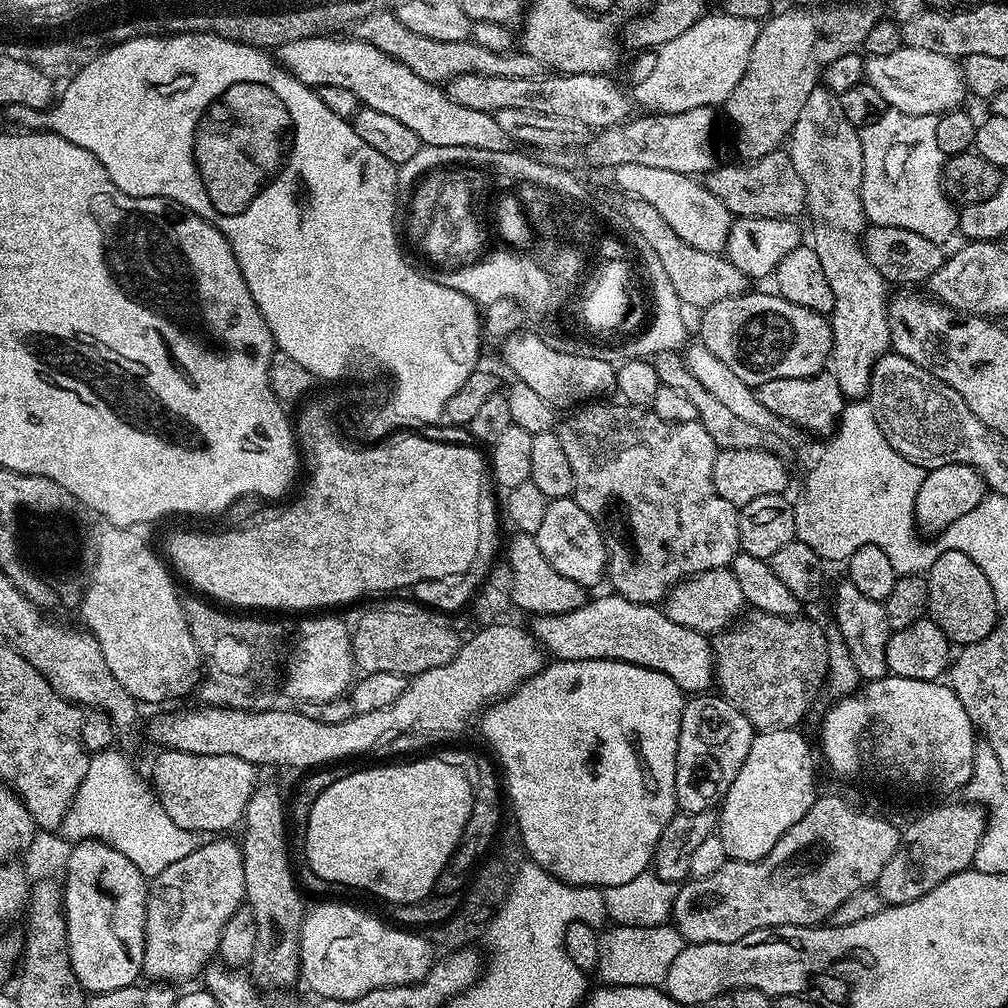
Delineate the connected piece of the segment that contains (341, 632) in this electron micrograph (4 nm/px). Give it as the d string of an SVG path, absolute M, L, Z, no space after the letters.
M314 614L303 620L290 642L284 666L284 692L299 703L320 703L343 697L354 675L355 660L352 652L352 636L349 625L345 625L334 614Z

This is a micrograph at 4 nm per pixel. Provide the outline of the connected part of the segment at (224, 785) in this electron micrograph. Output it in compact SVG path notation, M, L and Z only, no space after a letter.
M164 750L159 754L161 756L152 764L150 784L160 805L166 810L170 822L174 822L174 826L182 826L182 830L190 830L197 834L224 834L227 833L224 832L227 828L232 828L235 824L237 827L243 821L246 806L258 787L257 765L233 756L203 756L193 752L171 750Z

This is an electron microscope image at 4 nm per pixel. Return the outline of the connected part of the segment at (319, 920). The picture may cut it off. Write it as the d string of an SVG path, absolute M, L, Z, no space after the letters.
M320 904L304 917L300 928L300 980L308 983L317 997L325 1000L353 1000L362 998L379 988L393 988L417 984L431 970L434 963L434 948L427 939L415 936L415 931L403 927L391 928L380 924L376 916L355 908L352 904Z

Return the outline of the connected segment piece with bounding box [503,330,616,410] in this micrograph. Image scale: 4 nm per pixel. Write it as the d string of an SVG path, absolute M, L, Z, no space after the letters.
M529 330L512 334L503 341L504 360L516 380L526 382L535 392L546 398L557 410L571 409L585 402L595 401L607 388L616 383L616 368L600 358L579 357L578 354L563 353L552 342L544 341Z

